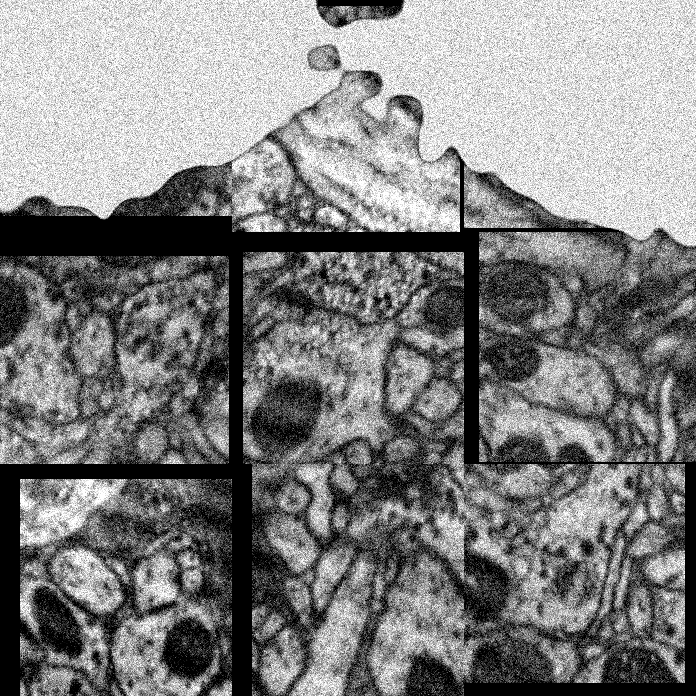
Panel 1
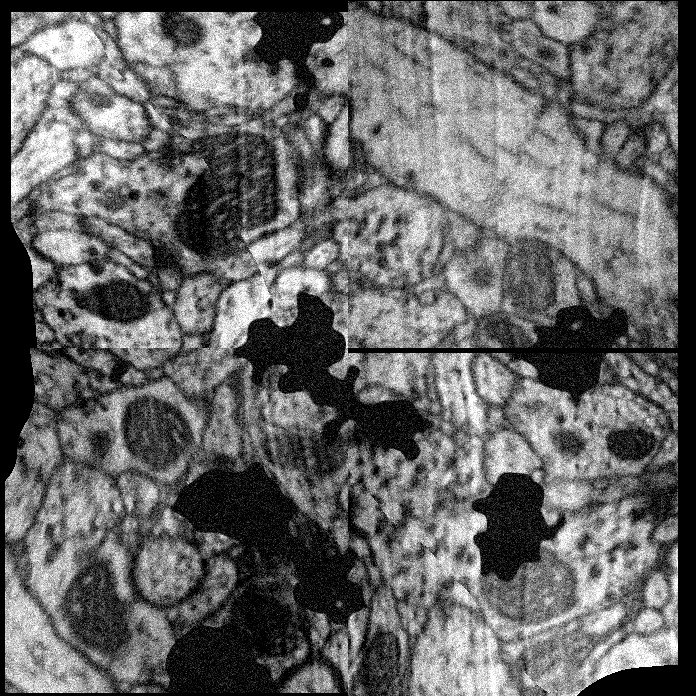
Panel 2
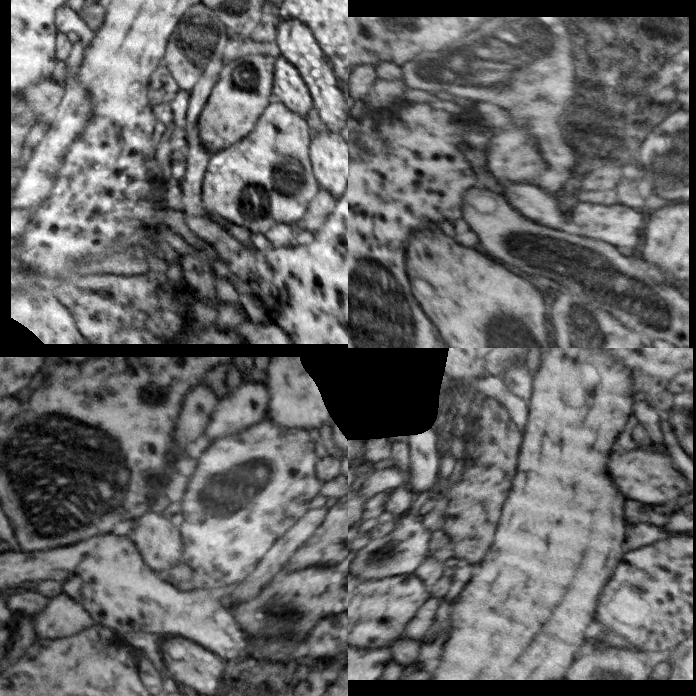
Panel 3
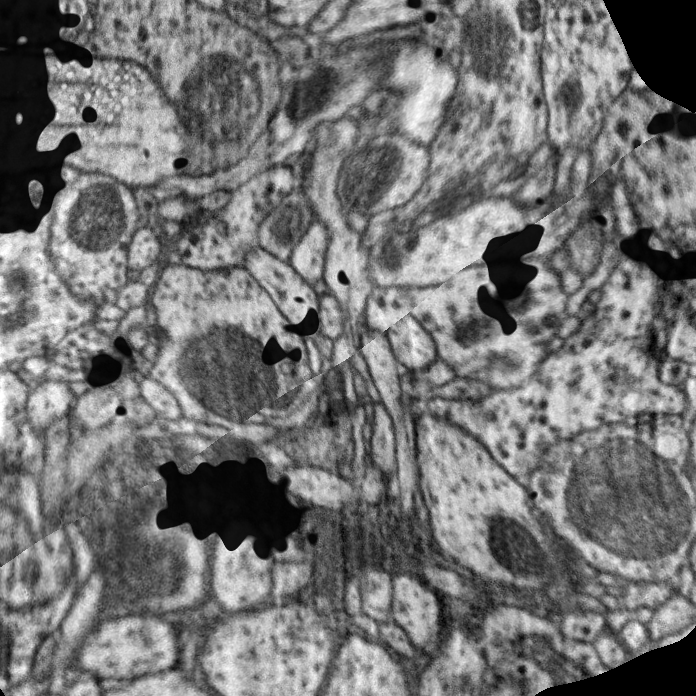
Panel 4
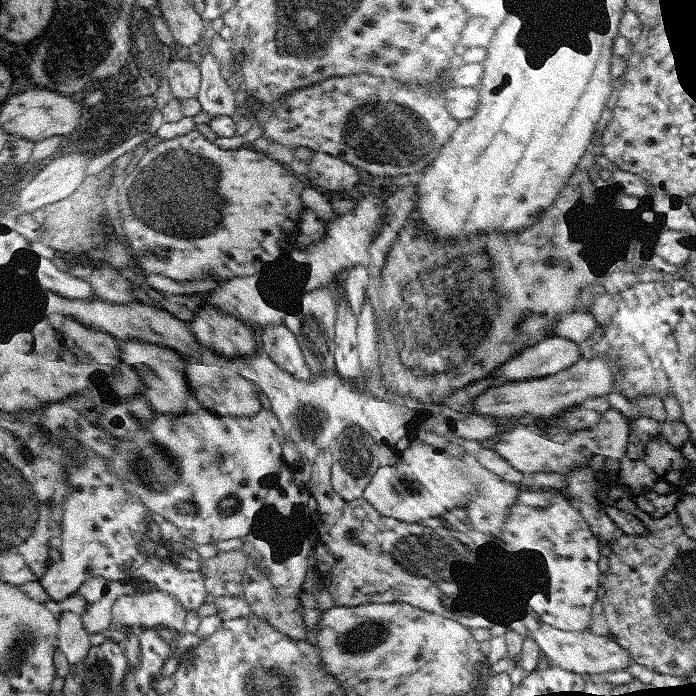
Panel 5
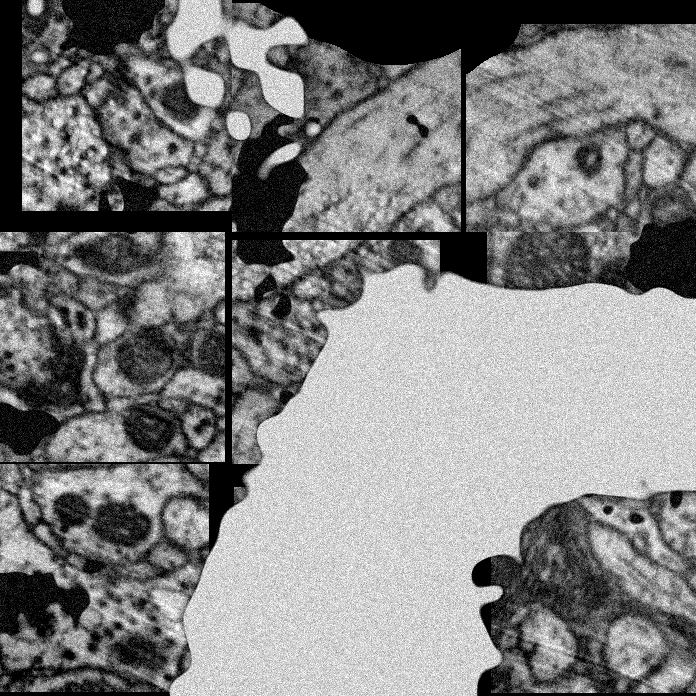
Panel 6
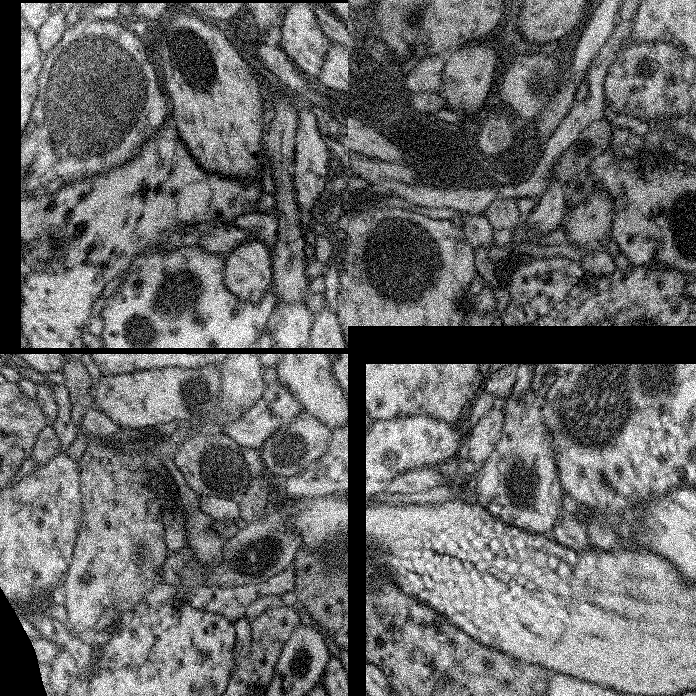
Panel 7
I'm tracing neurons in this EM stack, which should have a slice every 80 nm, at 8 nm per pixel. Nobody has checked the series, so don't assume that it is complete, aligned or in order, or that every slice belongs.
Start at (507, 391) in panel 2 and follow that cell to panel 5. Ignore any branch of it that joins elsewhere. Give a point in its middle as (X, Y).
(221, 333)

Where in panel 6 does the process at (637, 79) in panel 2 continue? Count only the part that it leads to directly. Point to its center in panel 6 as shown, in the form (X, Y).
(128, 125)

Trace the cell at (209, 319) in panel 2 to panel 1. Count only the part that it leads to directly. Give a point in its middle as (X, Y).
(93, 347)

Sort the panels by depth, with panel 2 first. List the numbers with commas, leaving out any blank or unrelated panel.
2, 3, 1, 6, 7, 4, 5

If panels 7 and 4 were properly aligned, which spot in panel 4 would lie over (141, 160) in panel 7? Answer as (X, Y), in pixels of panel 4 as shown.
(545, 450)

